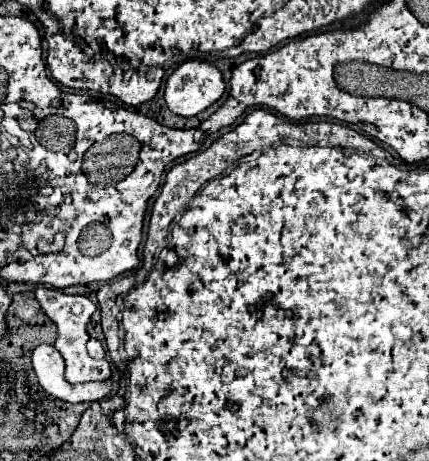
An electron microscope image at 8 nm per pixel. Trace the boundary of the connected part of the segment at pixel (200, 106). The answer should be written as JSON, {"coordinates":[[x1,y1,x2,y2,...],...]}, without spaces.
{"coordinates":[[185,61,165,85,165,103,179,117,195,117,221,99,225,81,221,71,207,61]]}

